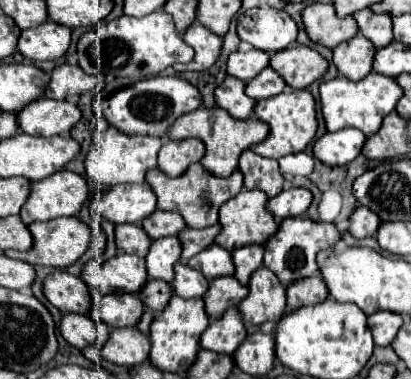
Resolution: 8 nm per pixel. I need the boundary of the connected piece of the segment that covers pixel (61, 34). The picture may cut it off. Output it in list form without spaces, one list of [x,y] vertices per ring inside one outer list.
[[[46,22],[20,34],[18,50],[30,60],[58,60],[70,48],[70,28]]]

